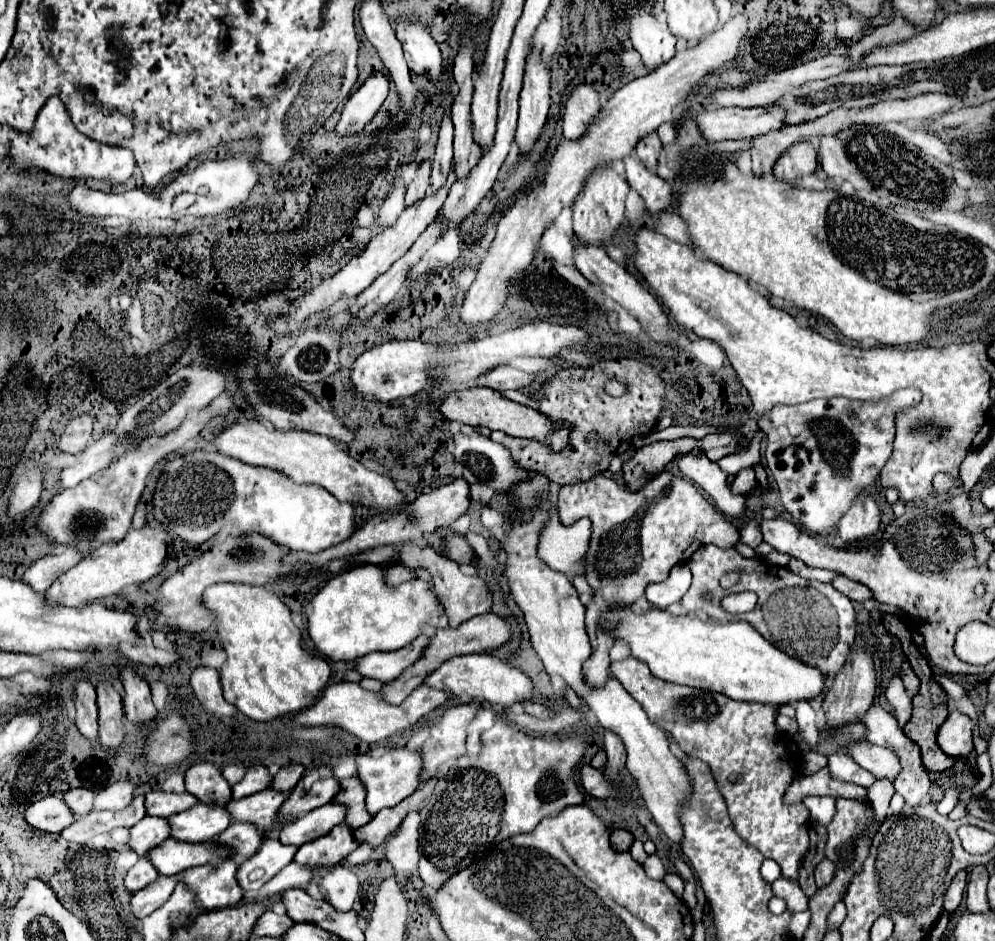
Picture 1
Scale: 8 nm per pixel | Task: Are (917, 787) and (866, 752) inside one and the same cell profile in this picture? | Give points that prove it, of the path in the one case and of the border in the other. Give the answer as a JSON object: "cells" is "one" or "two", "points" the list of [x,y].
{"cells":"two","points":[[864,739],[871,742],[871,744],[891,750],[899,759],[901,771],[895,778],[895,781],[893,781]]}

